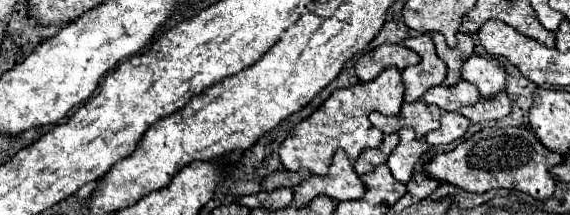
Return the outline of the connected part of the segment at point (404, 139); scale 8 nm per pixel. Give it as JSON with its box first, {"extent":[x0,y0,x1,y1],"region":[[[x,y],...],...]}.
{"extent":[387,127,429,183],"region":[[[403,127],[399,131],[399,145],[393,149],[393,153],[387,159],[387,165],[393,173],[393,177],[401,183],[407,183],[413,175],[413,165],[419,161],[419,157],[429,149],[425,141],[419,141],[415,137],[415,131],[409,127]]]}

